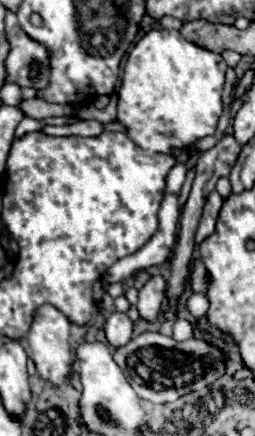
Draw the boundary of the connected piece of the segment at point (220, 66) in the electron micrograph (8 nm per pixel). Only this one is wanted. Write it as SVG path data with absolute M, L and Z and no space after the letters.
M154 29L128 55L118 91L118 121L128 127L128 137L146 151L190 151L198 139L216 131L226 69L228 65L218 53L186 41L180 31Z

